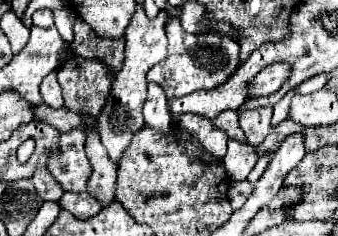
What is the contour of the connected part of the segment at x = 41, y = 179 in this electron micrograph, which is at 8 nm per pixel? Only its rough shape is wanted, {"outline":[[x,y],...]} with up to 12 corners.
{"outline":[[45,167],[31,179],[43,201],[59,201],[63,189]]}

